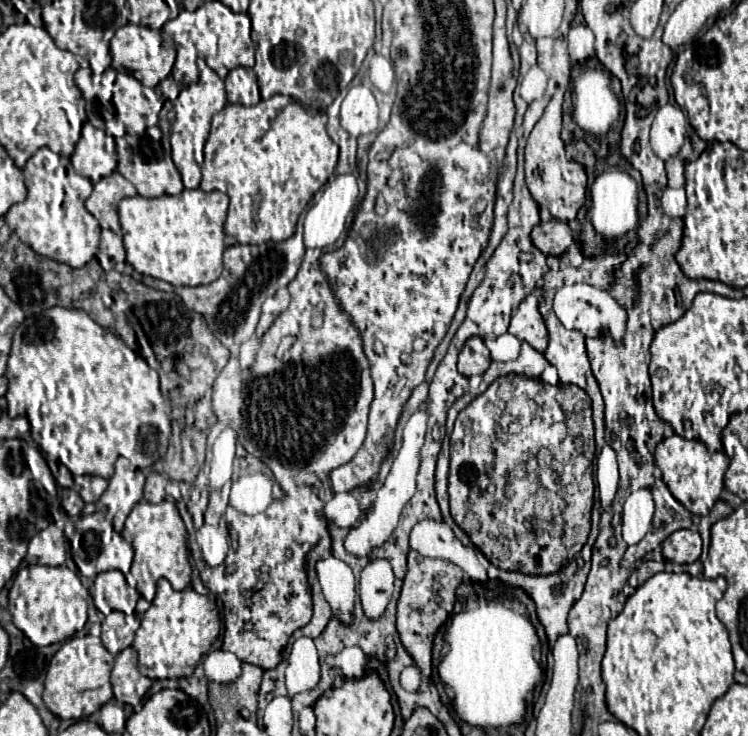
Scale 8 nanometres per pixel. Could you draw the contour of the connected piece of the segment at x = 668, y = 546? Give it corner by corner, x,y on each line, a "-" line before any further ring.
677,530
661,546
663,556
675,564
691,564
701,556
701,536
697,530

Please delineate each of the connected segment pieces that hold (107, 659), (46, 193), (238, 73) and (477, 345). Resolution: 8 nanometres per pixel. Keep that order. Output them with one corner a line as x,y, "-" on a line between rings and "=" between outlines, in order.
75,636
67,640
51,658
45,676
45,706
59,718
81,720
97,712
105,702
113,698
113,688
109,682
115,656
105,650
101,638
95,636
=
47,147
40,148
27,160
23,176
27,198
7,210
7,226
39,256
69,264
71,268
83,268
95,256
101,234
97,220
85,208
85,201
93,190
92,182
75,172
70,158
=
233,68
225,78
227,100
233,104
253,106
261,100
257,88
257,76
251,68
=
471,338
467,340
467,344
463,346
461,354
459,354
459,362
457,368
465,378
471,378
475,374
483,374
491,364
489,358
489,350
485,346
485,342
481,338

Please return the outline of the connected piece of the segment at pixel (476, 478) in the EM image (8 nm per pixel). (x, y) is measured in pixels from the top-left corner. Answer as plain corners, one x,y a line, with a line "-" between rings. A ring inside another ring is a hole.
515,374
497,378
481,396
461,410
455,420
449,466
451,516
497,568
533,576
559,572
573,560
573,556
577,556
577,552
581,552
589,536
595,492
593,458
591,400
581,388
549,386
541,380
-
547,504
551,506
551,514
543,512
549,508

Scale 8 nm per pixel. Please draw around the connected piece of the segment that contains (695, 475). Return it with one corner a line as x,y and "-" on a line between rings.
677,434
657,444
655,464
661,468
662,480
671,494
693,514
707,516
723,490
723,476
729,466
729,458
723,460
723,452
709,452
699,440
685,440

